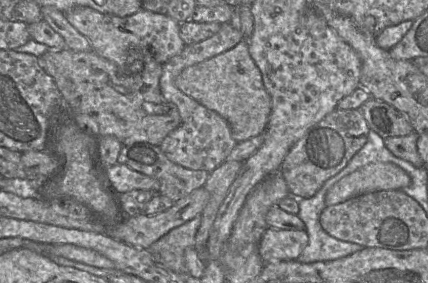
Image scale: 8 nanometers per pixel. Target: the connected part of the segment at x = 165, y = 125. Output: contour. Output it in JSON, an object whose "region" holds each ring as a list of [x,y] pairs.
{"region":[[[50,49],[38,57],[39,65],[55,81],[65,105],[70,106],[78,119],[99,133],[101,137],[114,136],[122,145],[132,145],[138,142],[150,143],[160,146],[165,137],[181,124],[181,117],[177,106],[165,100],[160,91],[160,78],[163,65],[156,62],[148,49],[141,49],[137,61],[143,63],[142,70],[128,77],[119,77],[118,68],[128,67],[125,63],[118,65],[92,51],[73,51],[71,49]]]}

